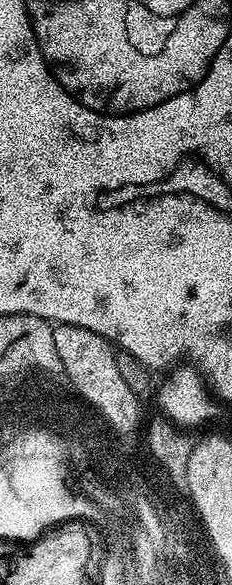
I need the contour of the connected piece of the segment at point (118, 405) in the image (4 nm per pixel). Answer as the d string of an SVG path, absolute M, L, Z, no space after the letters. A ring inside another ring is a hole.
M54 324L54 337L56 338L56 352L54 356L63 363L65 368L65 379L82 386L82 394L89 407L100 410L104 418L109 418L112 426L118 428L131 428L134 425L134 402L139 397L131 398L128 385L124 378L120 378L120 366L114 362L103 370L98 376L98 356L113 361L116 356L115 345L104 339L100 334L92 330L84 330L71 324Z

